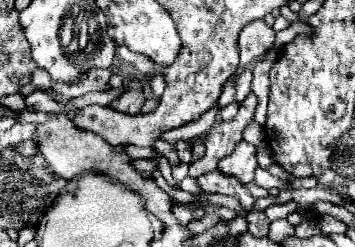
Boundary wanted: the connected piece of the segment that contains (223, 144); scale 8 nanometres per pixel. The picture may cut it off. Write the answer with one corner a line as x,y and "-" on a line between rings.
250,94
238,108
238,114
230,120
230,122
216,122
204,136
204,146
206,146
206,154
202,160
192,162
188,176
190,178
200,178
202,174
216,170
216,164
220,158
228,156
234,146
242,140
242,130
244,126
252,120
254,110
256,110
256,96

